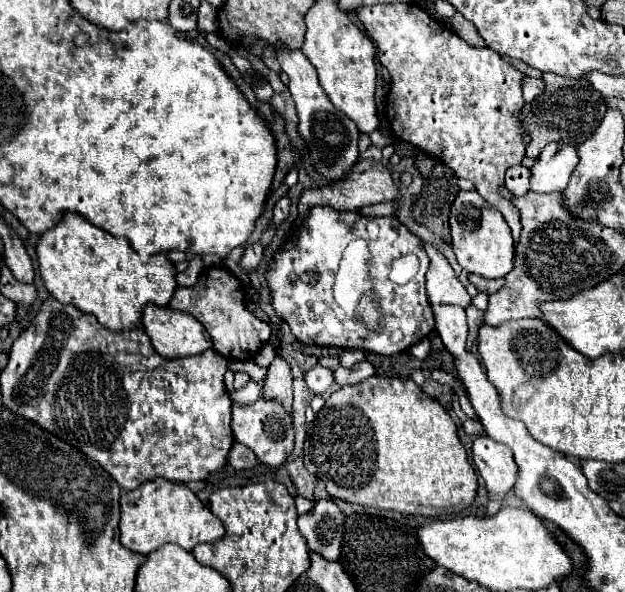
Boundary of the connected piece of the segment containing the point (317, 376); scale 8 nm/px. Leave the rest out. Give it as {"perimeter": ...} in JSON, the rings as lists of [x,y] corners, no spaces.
{"perimeter":[[[316,365],[314,369],[304,373],[304,379],[306,379],[306,385],[310,387],[310,391],[320,395],[334,385],[334,369],[326,369],[322,365]]]}

